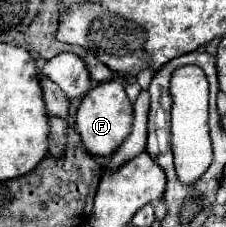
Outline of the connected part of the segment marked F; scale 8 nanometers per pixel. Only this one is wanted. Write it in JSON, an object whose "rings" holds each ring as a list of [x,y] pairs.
{"rings":[[[107,80],[91,88],[81,100],[75,114],[75,126],[81,136],[81,144],[91,156],[113,154],[125,140],[125,136],[131,132],[131,120],[133,120],[133,104],[125,94],[123,84],[117,80]]]}

